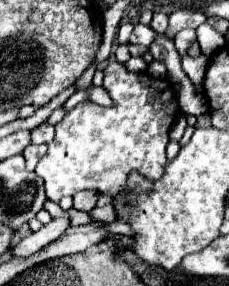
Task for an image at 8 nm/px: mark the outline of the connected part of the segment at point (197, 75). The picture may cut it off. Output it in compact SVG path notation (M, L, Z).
M183 55L181 57L181 67L187 75L191 75L191 83L195 85L195 89L203 89L203 79L205 79L205 71L207 71L207 57L189 57Z

